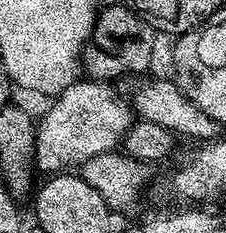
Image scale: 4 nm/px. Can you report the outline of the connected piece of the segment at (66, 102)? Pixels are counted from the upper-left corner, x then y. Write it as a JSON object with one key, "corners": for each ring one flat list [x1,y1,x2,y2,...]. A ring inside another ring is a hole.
{"corners":[[78,79,59,94,52,98,53,106,46,111,35,125,35,136,33,139,33,160,36,168,45,172,45,175,53,175,58,171,68,170,69,165,74,167,90,161,95,155,112,153,122,144,125,132,133,126,135,114,130,102,121,97,113,90,112,84,103,81,91,81]]}

